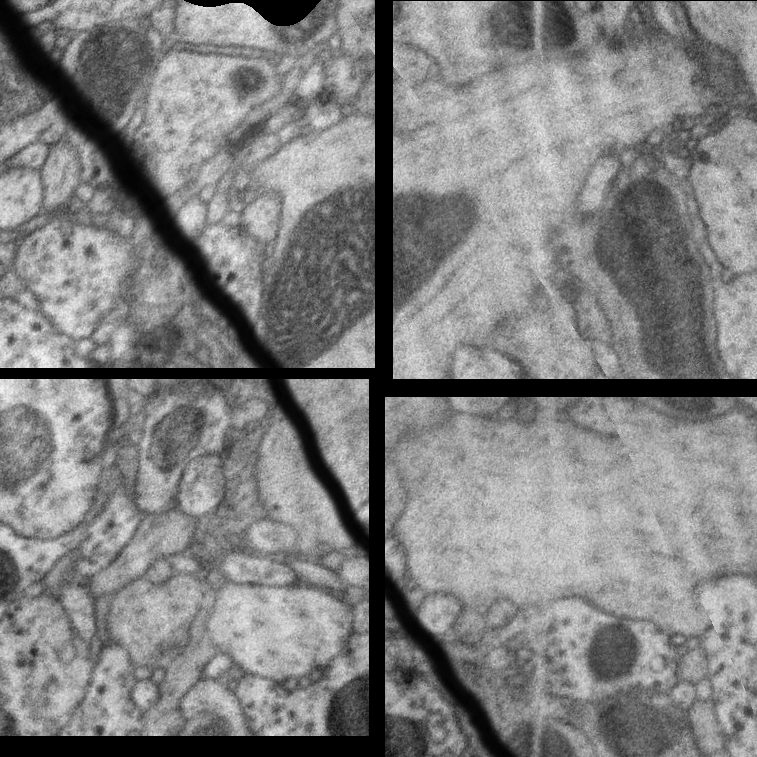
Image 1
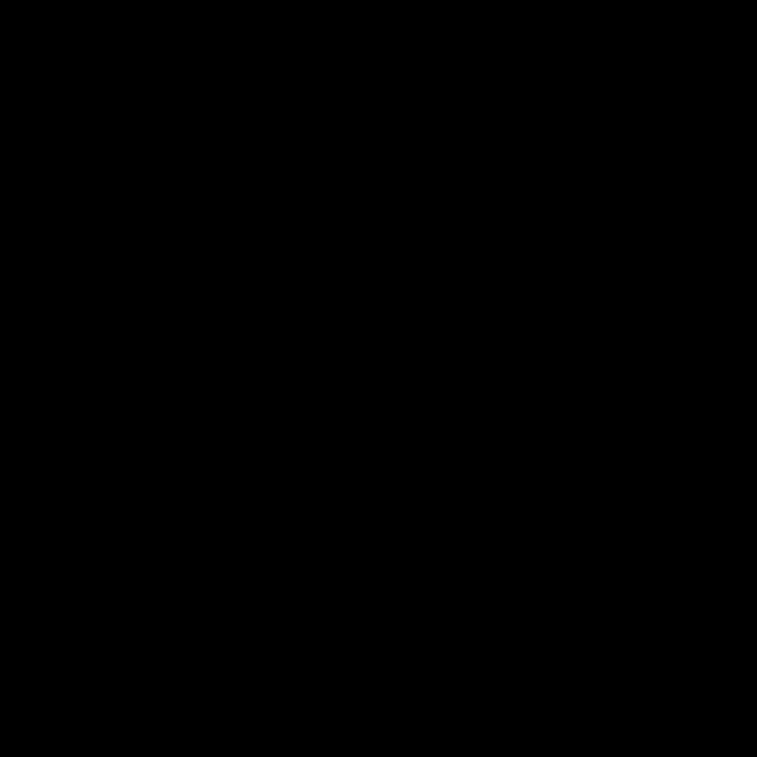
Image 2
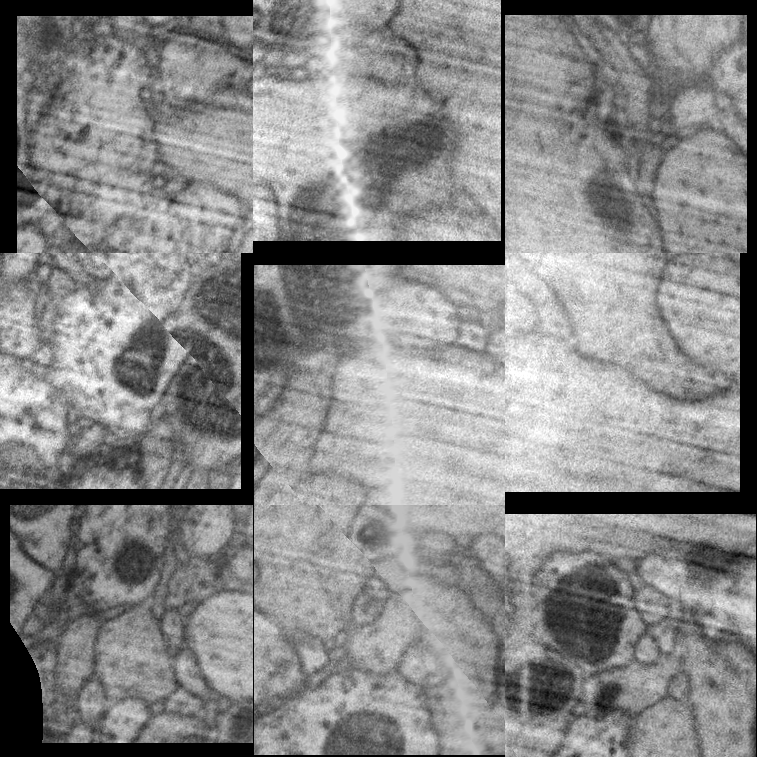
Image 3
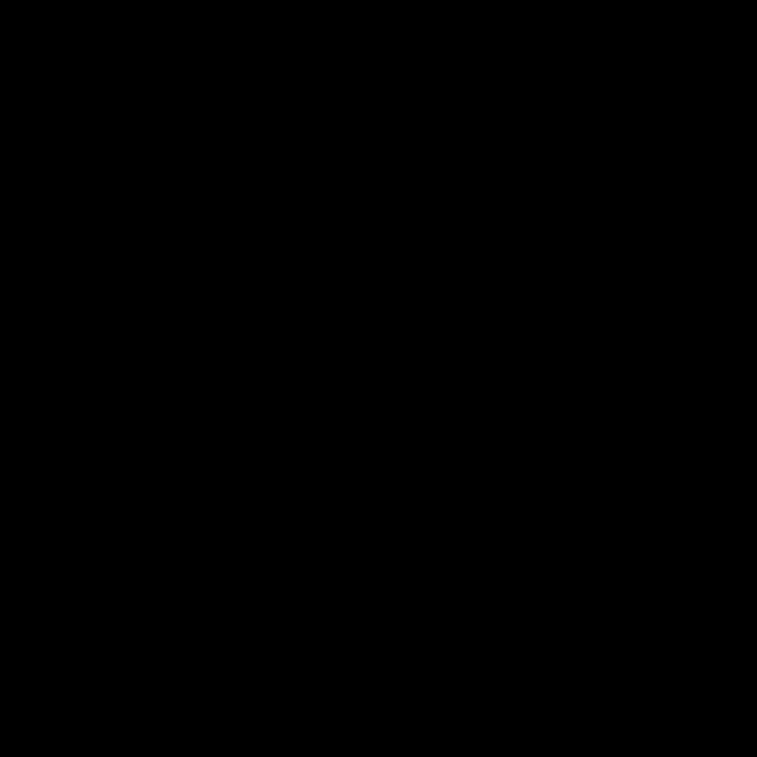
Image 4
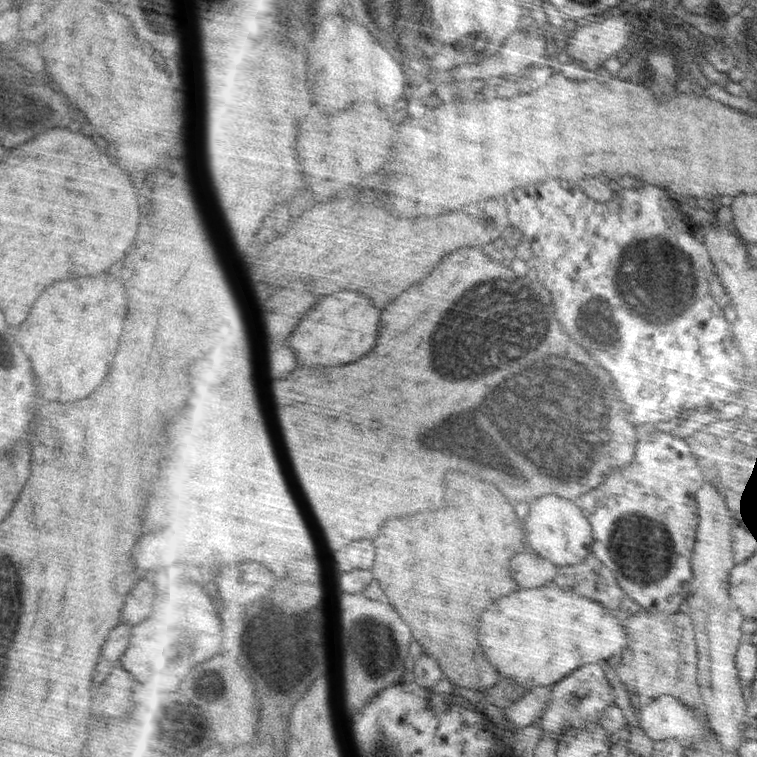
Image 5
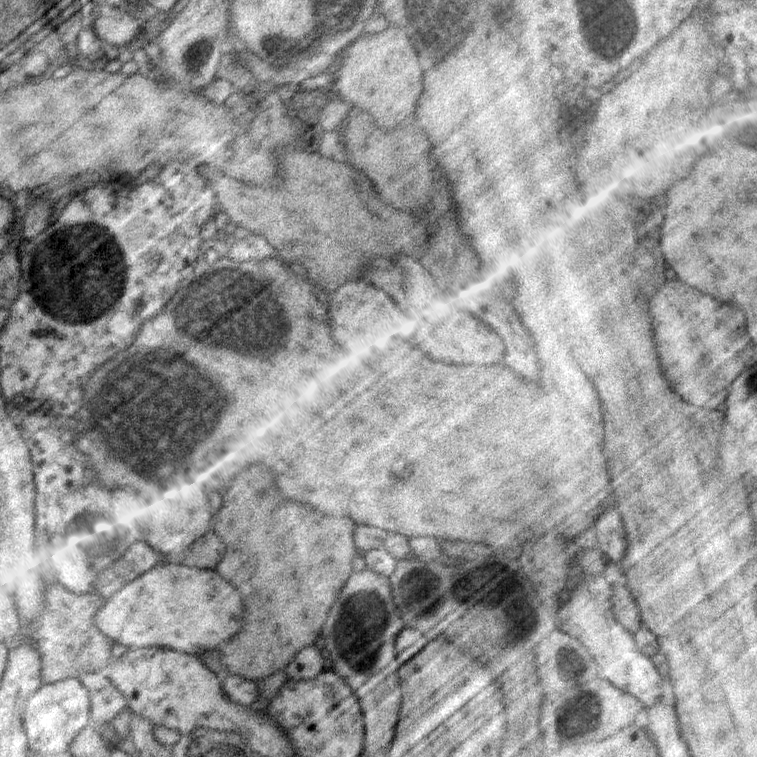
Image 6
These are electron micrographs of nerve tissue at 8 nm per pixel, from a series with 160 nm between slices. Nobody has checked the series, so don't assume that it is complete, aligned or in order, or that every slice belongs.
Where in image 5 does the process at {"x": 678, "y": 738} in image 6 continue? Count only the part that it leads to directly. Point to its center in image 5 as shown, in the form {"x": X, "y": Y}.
{"x": 109, "y": 698}

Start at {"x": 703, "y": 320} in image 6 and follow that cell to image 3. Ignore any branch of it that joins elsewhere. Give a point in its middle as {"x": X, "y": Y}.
{"x": 720, "y": 314}

